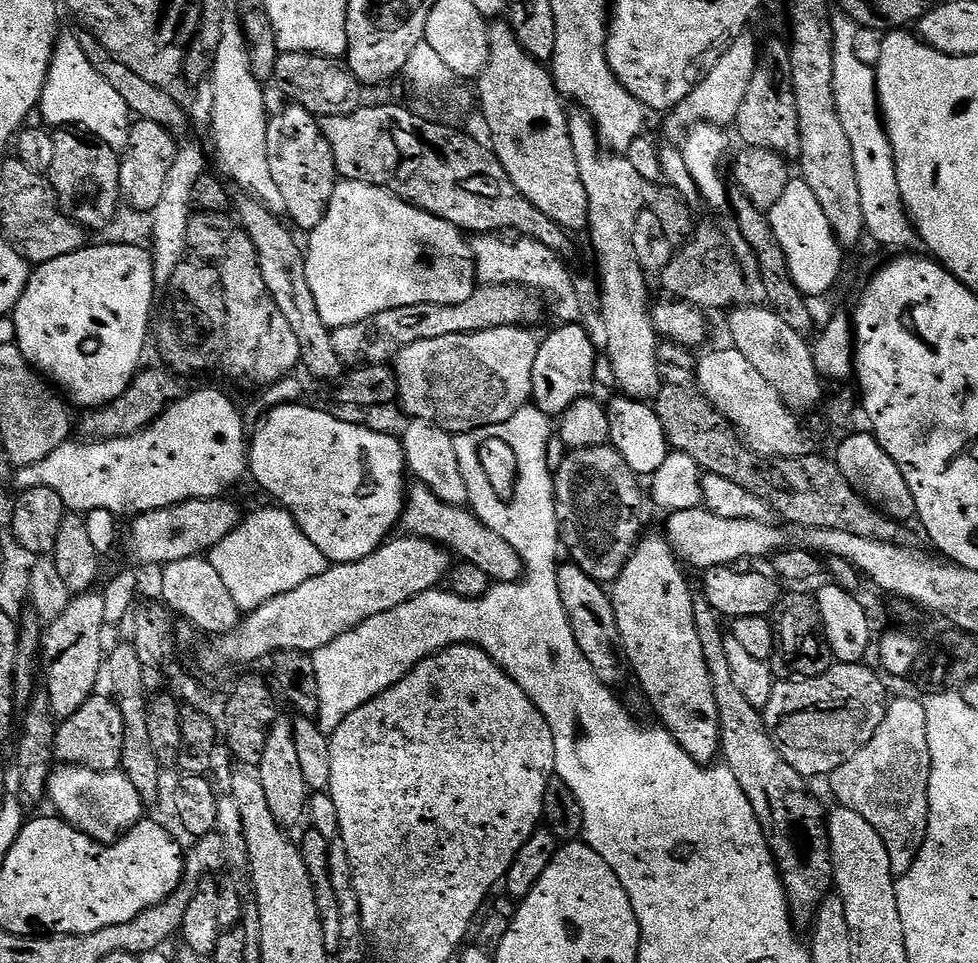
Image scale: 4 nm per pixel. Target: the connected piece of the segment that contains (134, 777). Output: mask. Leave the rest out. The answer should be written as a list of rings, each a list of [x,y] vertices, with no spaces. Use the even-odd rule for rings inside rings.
[[[132,642],[120,644],[109,651],[106,656],[106,672],[112,675],[112,689],[110,695],[116,701],[118,710],[122,710],[122,722],[126,722],[126,734],[122,742],[122,758],[120,768],[123,774],[134,784],[138,794],[145,802],[151,802],[160,792],[160,775],[162,769],[158,758],[154,758],[154,746],[150,746],[150,729],[146,727],[146,714],[150,693],[142,682],[141,661],[138,651]]]

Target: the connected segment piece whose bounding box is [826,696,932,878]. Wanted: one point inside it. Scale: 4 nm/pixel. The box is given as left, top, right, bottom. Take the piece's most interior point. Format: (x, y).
(888, 781)

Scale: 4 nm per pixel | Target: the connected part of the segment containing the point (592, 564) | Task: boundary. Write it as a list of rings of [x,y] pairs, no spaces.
[[[608,444],[574,448],[567,455],[554,468],[556,517],[563,547],[572,555],[569,556],[571,563],[577,564],[590,578],[615,582],[642,536],[641,481],[636,472],[626,466],[622,454]]]

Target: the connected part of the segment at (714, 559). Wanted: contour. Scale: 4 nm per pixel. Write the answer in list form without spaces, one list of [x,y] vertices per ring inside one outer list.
[[[703,506],[694,510],[673,512],[667,519],[666,539],[672,545],[672,551],[685,565],[693,564],[694,567],[700,568],[699,570],[729,566],[735,559],[740,558],[748,558],[752,561],[764,555],[771,558],[777,552],[785,551],[790,544],[789,529],[779,523],[776,525],[762,520],[718,518]]]

